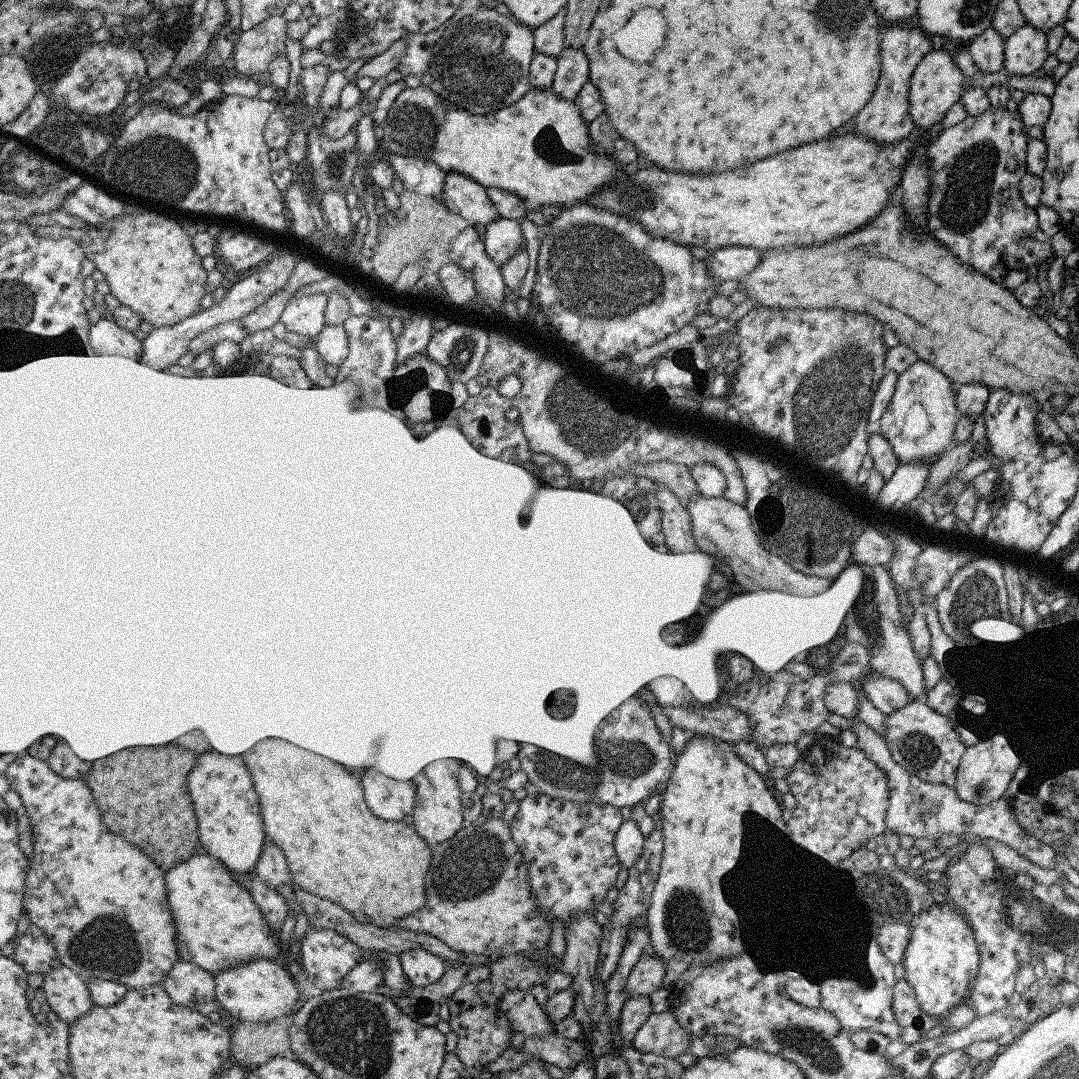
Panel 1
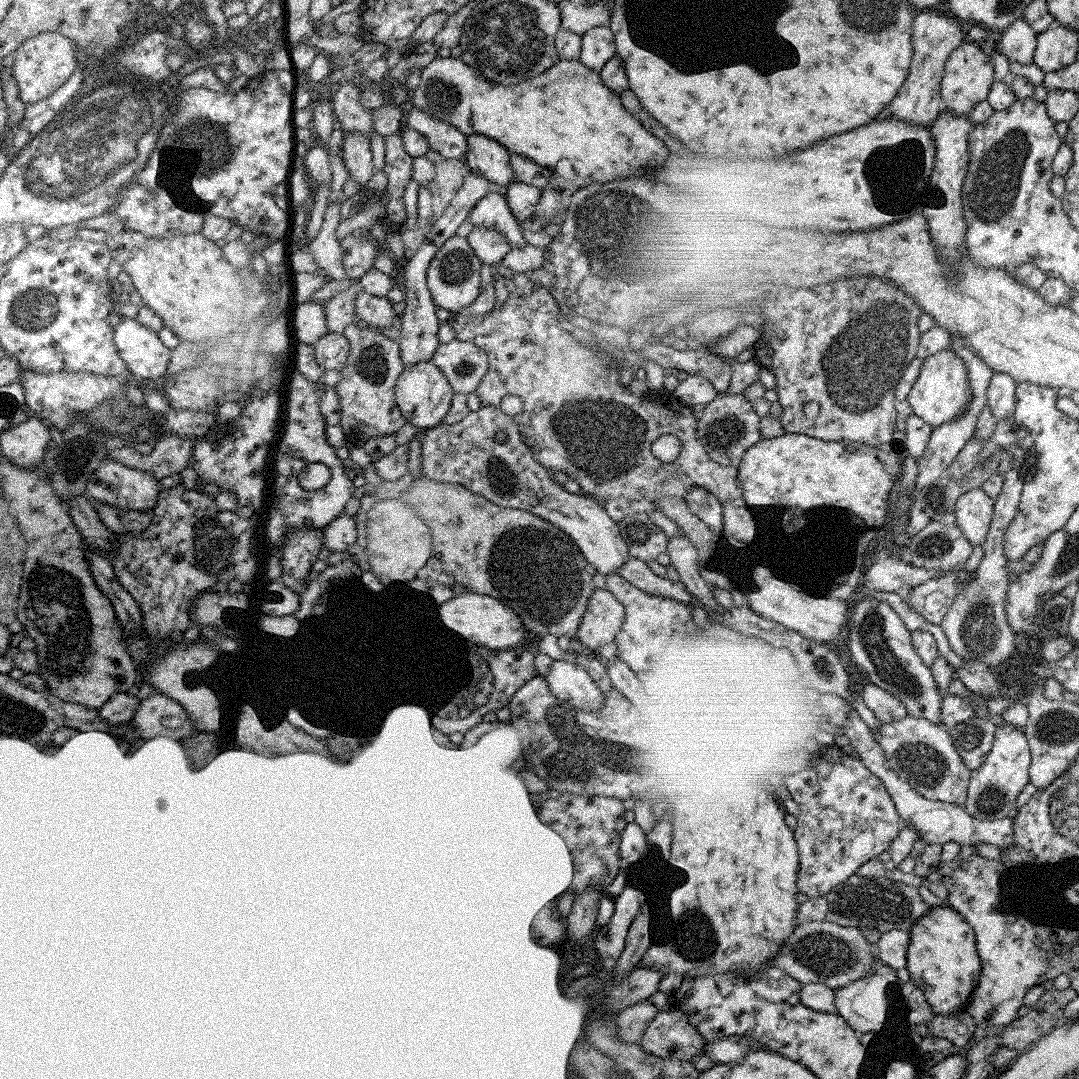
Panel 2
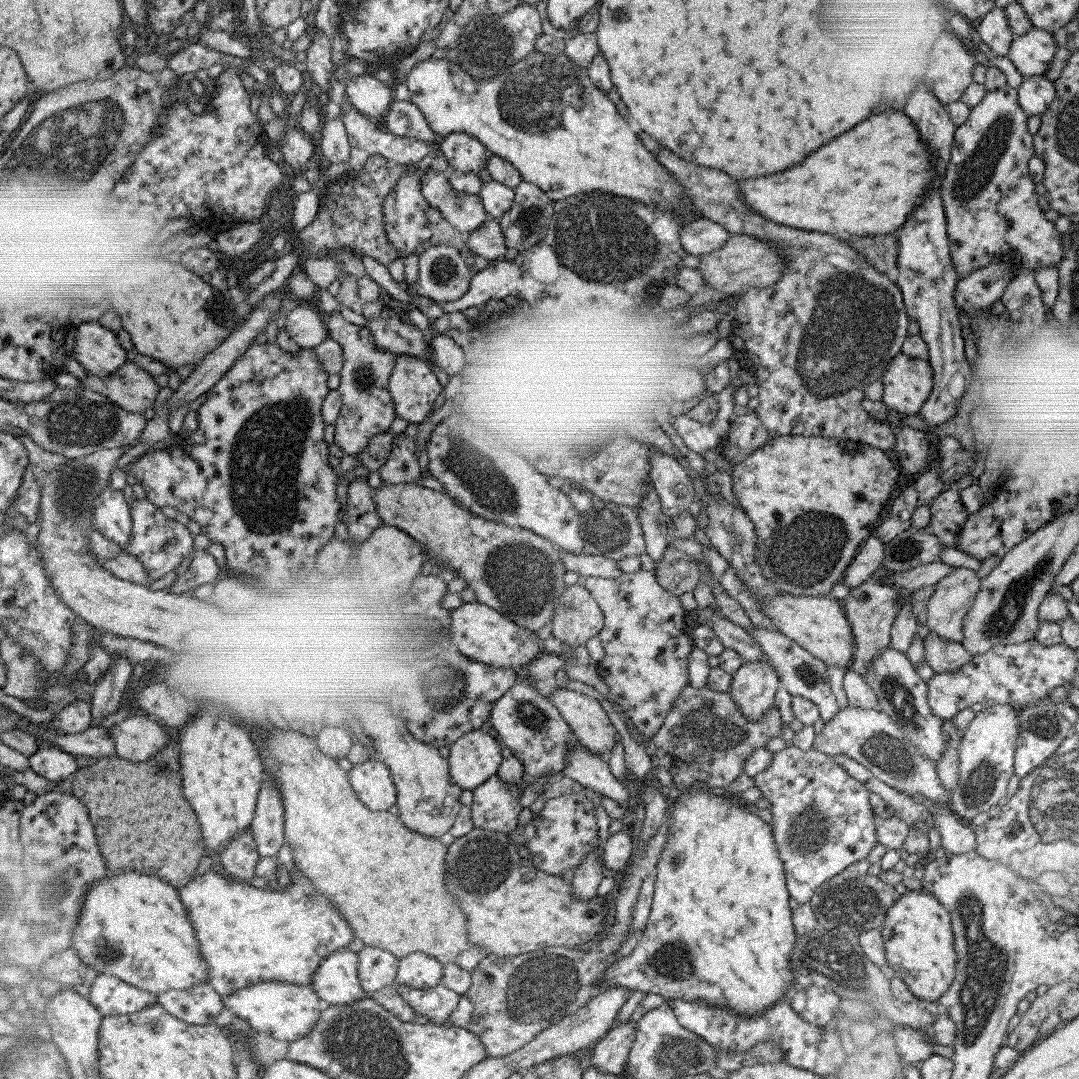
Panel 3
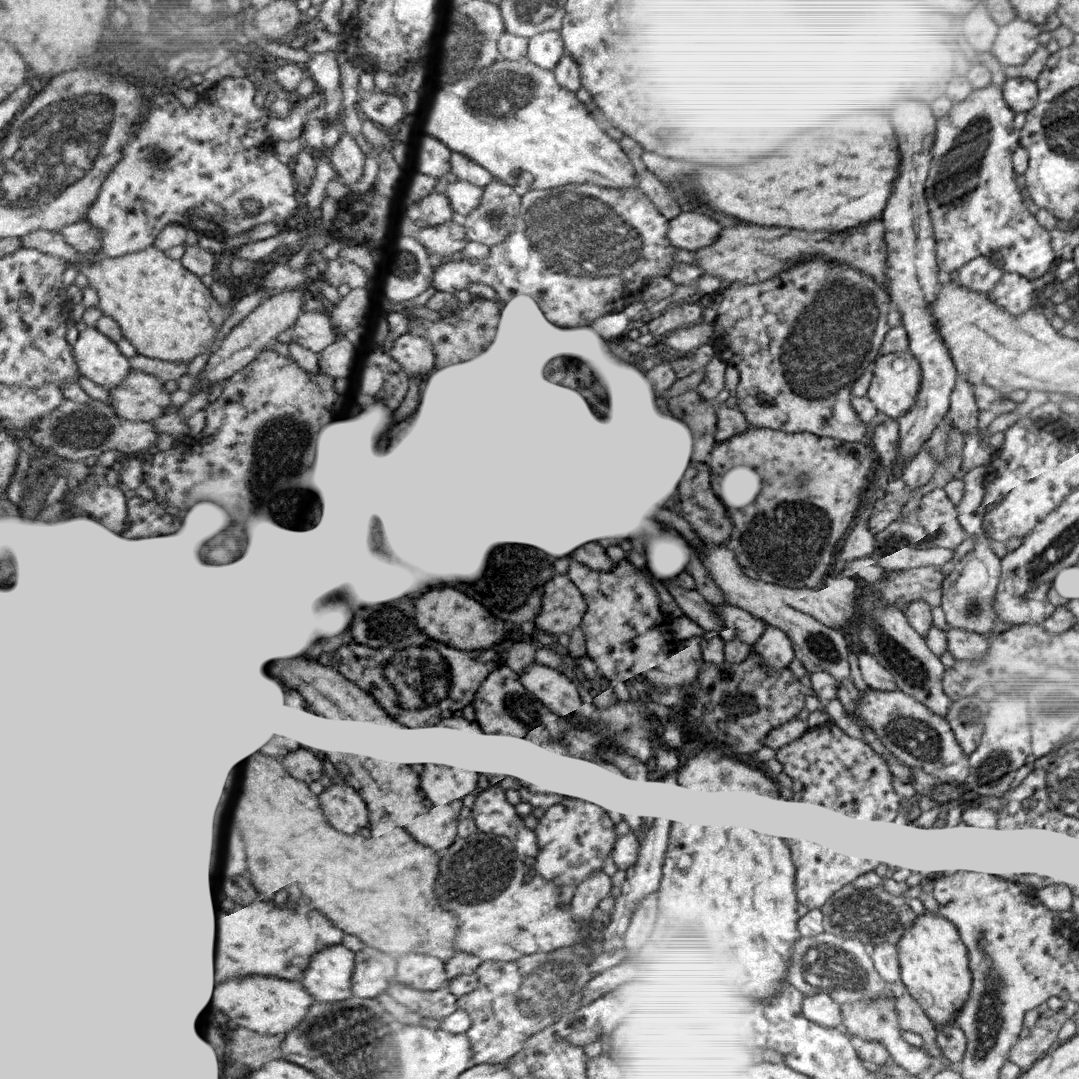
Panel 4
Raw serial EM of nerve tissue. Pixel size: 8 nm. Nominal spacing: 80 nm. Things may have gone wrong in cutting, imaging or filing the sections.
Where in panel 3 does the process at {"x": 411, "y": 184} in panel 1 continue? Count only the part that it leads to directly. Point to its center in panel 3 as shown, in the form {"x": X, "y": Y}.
{"x": 406, "y": 120}

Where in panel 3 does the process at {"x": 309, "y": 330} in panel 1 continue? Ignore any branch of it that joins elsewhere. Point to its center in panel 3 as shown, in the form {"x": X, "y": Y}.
{"x": 303, "y": 323}

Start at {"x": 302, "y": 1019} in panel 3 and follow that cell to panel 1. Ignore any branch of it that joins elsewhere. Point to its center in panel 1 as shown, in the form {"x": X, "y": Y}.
{"x": 262, "y": 991}

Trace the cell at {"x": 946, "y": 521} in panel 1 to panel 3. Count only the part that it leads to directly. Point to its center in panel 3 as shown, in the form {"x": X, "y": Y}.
{"x": 948, "y": 515}

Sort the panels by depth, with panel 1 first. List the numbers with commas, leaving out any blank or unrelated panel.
1, 2, 4, 3

